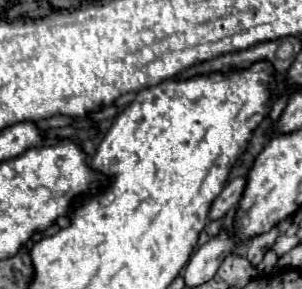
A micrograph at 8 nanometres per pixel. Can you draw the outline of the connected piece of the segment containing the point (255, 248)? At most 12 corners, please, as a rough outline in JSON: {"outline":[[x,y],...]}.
{"outline":[[278,228],[256,236],[250,242],[246,258],[254,266],[262,262],[272,248]]}

